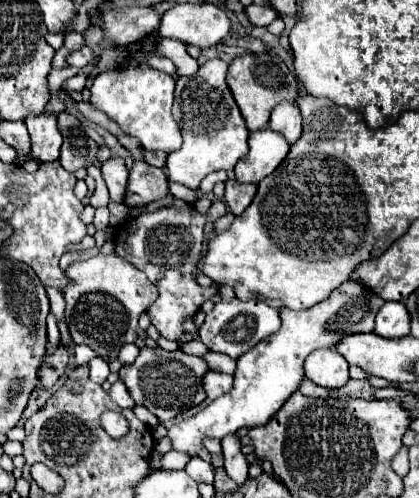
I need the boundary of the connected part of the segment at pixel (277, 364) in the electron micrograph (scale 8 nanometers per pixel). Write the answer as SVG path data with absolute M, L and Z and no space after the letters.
M347 280L333 294L307 310L281 308L281 328L273 336L261 340L249 352L237 360L235 386L229 394L213 400L195 416L177 422L169 428L167 438L173 450L185 452L187 456L197 456L203 450L203 440L223 440L229 434L237 434L241 428L257 428L271 420L271 416L287 402L287 398L299 388L303 380L303 362L305 358L319 348L335 348L347 334L373 332L373 322L377 310L383 306L383 298L377 296L369 286L359 280Z

